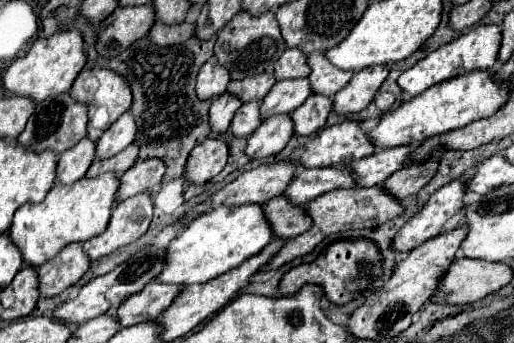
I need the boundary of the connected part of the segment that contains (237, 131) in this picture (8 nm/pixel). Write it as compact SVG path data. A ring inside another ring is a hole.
M259 101L243 103L233 117L231 133L233 133L233 137L249 137L259 127L261 121L263 119L259 115Z

